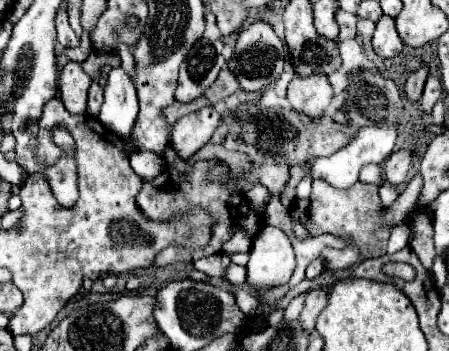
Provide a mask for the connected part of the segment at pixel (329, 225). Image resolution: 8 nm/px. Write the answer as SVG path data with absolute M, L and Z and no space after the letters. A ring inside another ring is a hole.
M314 180L310 198L296 200L294 206L290 208L290 216L304 224L304 228L308 230L308 236L320 236L320 234L346 236L350 238L350 246L356 246L360 250L362 258L378 258L386 254L390 226L380 222L382 212L384 212L384 206L380 202L376 184L356 182L348 190L338 190L326 184L324 180ZM304 204L308 206L304 208Z

